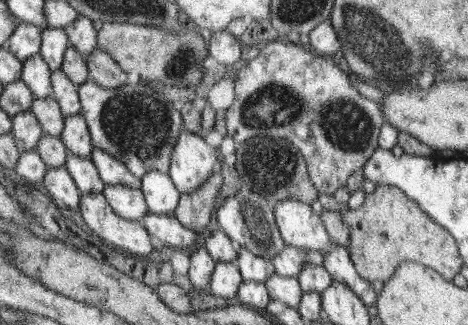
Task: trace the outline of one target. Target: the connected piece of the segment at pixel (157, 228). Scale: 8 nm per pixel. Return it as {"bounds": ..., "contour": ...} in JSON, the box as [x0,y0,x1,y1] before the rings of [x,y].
{"bounds":[141,212,197,252],"contour":[[[148,212],[141,223],[151,236],[159,238],[161,247],[165,252],[193,246],[197,240],[197,232],[183,226],[174,213],[158,215]]]}

